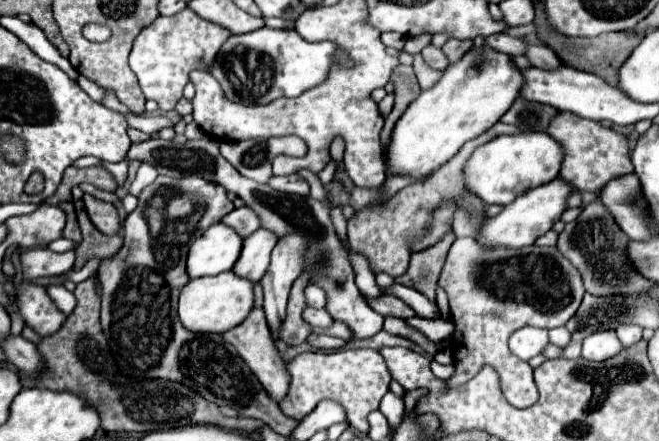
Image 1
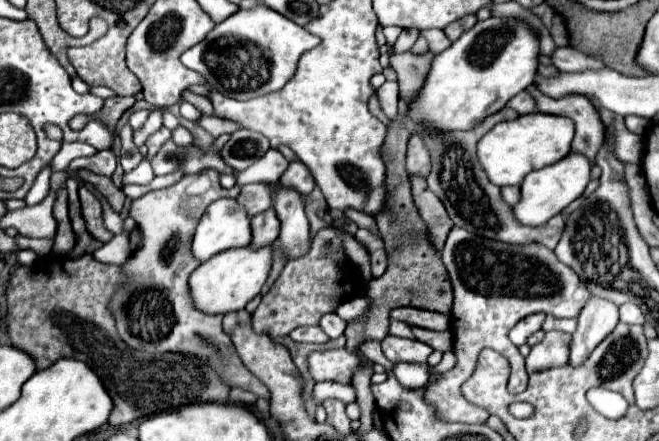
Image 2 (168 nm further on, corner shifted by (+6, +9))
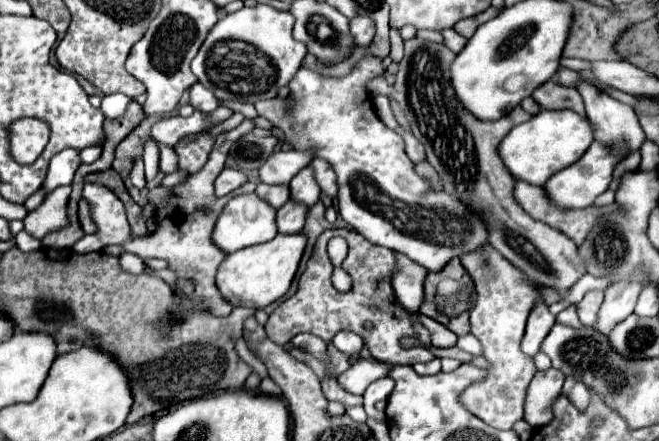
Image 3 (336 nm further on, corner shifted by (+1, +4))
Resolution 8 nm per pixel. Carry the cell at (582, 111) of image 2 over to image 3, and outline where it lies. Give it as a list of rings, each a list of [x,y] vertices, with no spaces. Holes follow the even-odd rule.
[[[546,81],[532,93],[532,97],[542,109],[548,109],[548,111],[570,109],[570,111],[576,111],[578,115],[586,117],[582,97],[574,87],[564,87],[554,81]]]

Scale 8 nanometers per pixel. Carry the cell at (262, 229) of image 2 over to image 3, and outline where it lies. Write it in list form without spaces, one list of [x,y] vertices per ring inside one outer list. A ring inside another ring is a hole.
[[[288,201],[284,207],[280,207],[276,211],[276,225],[278,225],[278,233],[284,235],[294,235],[300,233],[300,229],[304,227],[304,219],[306,219],[308,209],[304,205],[298,205],[294,201]]]

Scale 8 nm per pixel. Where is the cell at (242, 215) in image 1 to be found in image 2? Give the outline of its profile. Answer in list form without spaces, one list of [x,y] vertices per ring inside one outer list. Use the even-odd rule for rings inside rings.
[[[247,184],[241,188],[241,194],[237,200],[241,200],[241,204],[247,208],[249,216],[265,212],[273,204],[269,184]]]

